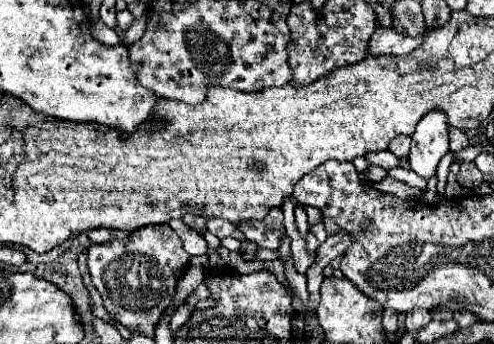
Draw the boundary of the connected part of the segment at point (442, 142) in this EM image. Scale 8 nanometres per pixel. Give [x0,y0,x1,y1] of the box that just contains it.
[409,109,449,179]

